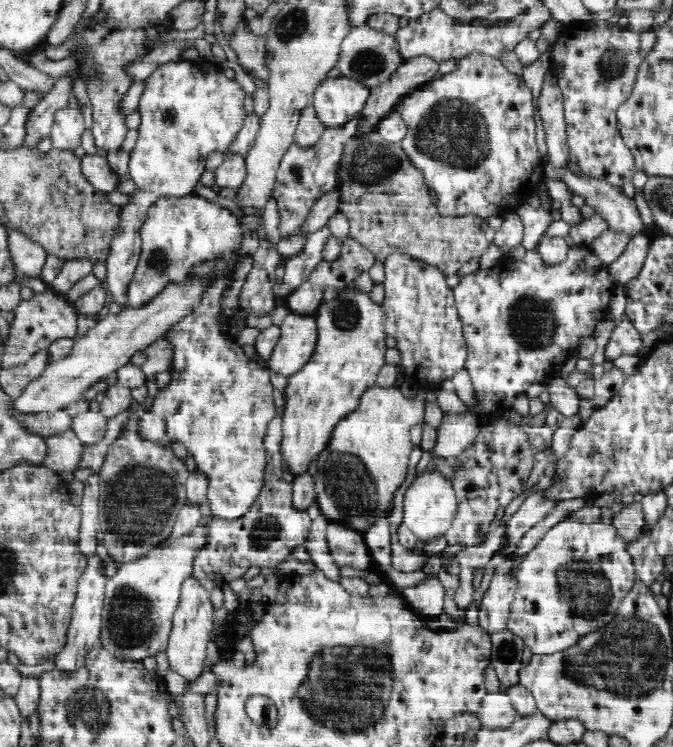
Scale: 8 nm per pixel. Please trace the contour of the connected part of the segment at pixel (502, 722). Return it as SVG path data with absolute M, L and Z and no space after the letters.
M505 691L488 694L482 702L482 708L475 715L480 721L480 728L486 730L510 728L519 716L510 696Z

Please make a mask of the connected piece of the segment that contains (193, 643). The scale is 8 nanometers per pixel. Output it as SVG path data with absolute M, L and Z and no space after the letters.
M190 570L180 584L178 604L172 614L171 632L165 651L171 668L188 681L192 681L200 675L206 660L207 645L213 632L213 610L210 588L202 584L193 570Z

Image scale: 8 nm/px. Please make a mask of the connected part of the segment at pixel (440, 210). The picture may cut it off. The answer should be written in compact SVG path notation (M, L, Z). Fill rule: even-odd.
M472 53L461 58L458 68L454 72L440 75L436 79L427 82L422 88L406 95L397 104L396 110L403 116L407 124L407 133L405 139L401 142L403 152L412 166L421 174L431 199L430 203L434 205L434 210L441 219L504 217L511 211L516 211L520 206L525 206L526 200L535 193L538 184L545 178L543 170L545 164L536 145L536 118L534 118L534 106L532 105L532 91L526 86L521 75L510 72L496 56Z

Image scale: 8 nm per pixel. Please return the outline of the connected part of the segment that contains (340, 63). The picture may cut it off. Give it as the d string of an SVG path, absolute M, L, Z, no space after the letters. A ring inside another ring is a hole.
M364 24L353 26L342 39L339 46L338 60L335 64L335 73L349 76L375 89L386 82L405 61L400 54L399 44L394 34L376 30Z

